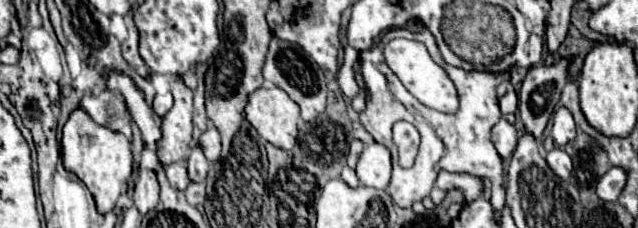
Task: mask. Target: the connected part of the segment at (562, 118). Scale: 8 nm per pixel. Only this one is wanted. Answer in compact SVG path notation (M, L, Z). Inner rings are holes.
M559 107L555 111L555 119L553 119L553 129L551 129L551 137L555 141L555 145L563 147L567 143L571 143L575 139L575 121L573 115L569 113L569 109Z

